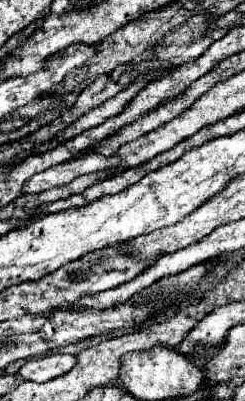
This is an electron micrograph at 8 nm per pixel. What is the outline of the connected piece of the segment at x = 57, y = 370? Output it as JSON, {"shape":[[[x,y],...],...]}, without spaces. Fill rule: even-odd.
{"shape":[[[51,353],[35,359],[27,359],[25,365],[19,369],[19,375],[27,381],[49,381],[55,379],[67,371],[71,371],[75,365],[75,355],[63,355],[63,353]]]}

